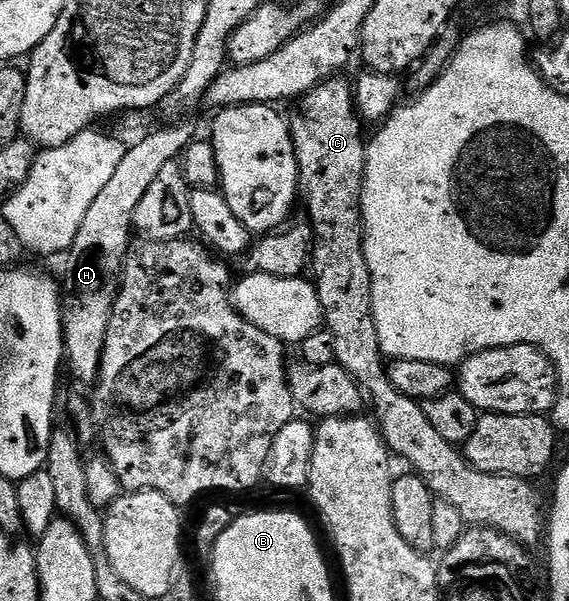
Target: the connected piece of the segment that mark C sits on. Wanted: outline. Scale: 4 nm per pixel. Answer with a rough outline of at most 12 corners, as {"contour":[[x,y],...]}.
{"contour":[[351,82],[301,98],[298,187],[334,359],[387,449],[467,526],[533,547],[529,480],[485,473],[392,387],[362,254]]}

